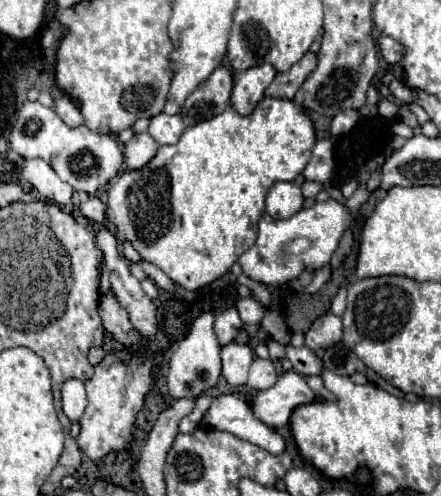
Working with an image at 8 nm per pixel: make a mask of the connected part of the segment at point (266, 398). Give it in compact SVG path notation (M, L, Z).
M288 371L280 375L274 387L258 391L252 397L252 411L262 423L278 429L288 425L290 415L296 407L312 403L314 399L316 393L308 387L306 377L296 371Z

